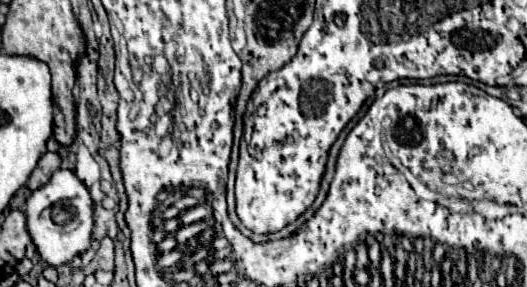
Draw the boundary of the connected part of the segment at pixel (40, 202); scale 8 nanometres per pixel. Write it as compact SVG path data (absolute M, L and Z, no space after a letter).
M58 170L50 182L36 188L26 200L26 226L38 254L48 266L70 264L78 254L90 248L94 228L94 202L82 180L72 170Z

